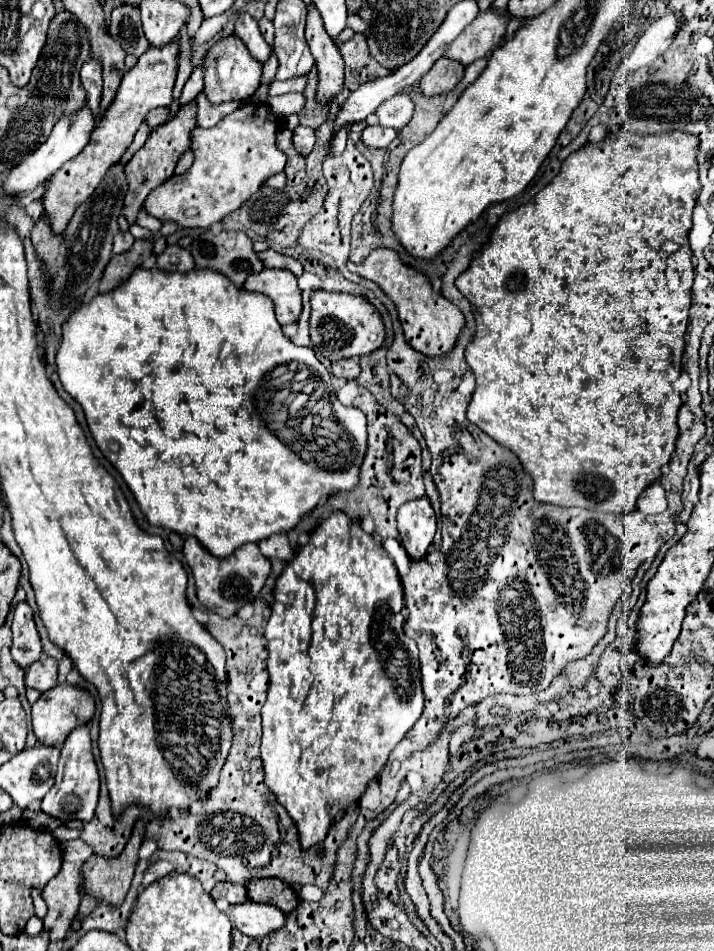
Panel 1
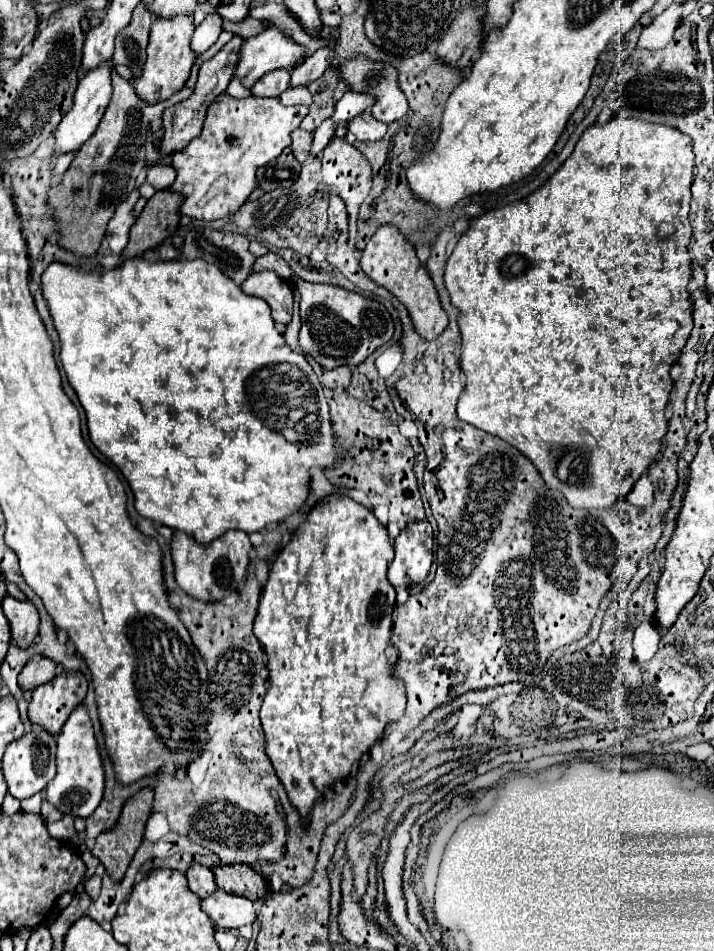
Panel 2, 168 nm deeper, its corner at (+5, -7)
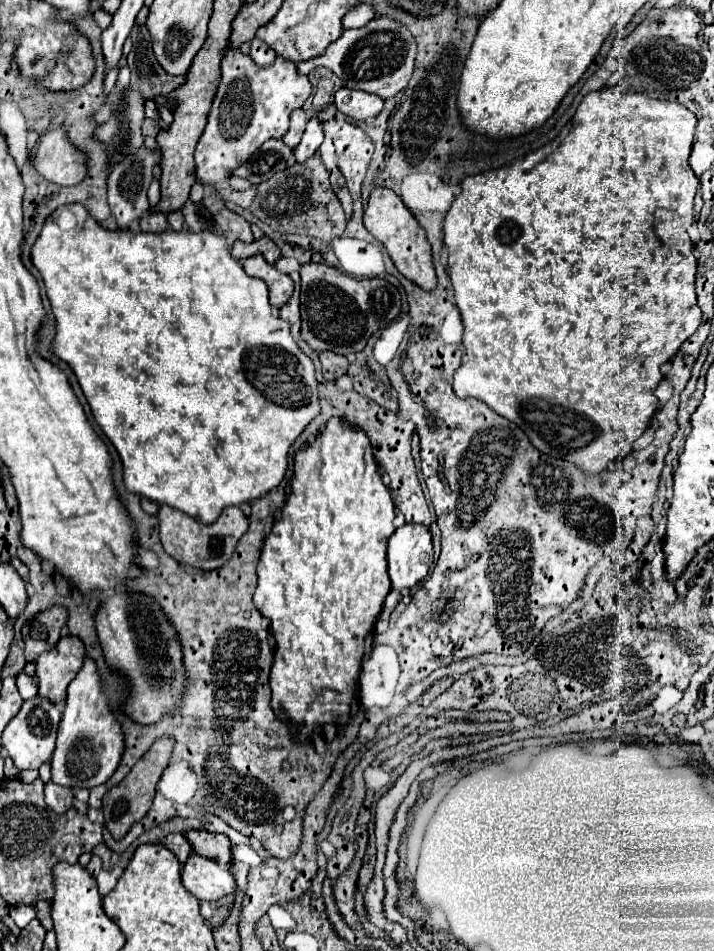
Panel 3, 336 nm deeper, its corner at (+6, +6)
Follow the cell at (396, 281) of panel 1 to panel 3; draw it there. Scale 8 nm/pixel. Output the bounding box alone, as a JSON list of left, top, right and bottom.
[364,188,436,292]

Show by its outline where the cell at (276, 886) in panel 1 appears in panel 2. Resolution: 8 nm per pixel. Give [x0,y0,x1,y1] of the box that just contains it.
[211,863,267,899]

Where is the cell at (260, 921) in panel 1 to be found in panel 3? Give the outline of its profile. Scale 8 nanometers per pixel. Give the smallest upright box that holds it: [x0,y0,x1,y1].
[182,854,236,902]

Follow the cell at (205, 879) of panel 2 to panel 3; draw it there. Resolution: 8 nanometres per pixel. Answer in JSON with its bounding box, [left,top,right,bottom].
[164,834,194,864]

